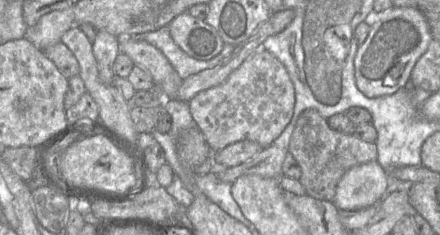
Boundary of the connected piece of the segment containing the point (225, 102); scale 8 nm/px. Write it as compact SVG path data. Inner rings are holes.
M262 48L249 56L224 82L196 94L188 105L213 153L243 140L254 141L265 148L290 122L295 92L284 65Z

